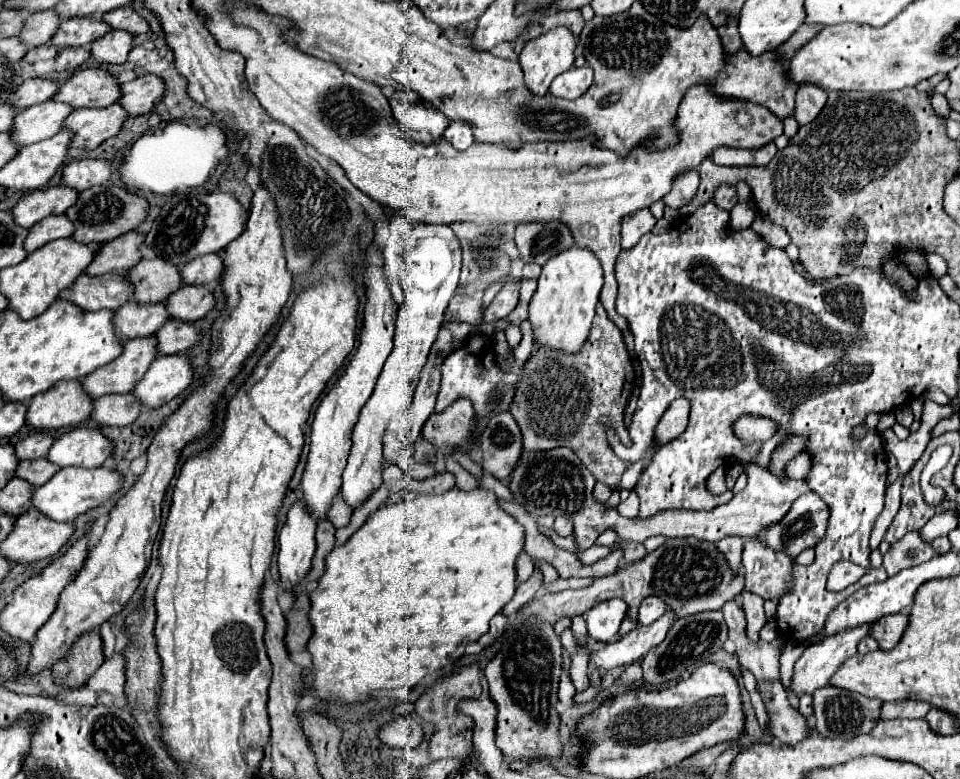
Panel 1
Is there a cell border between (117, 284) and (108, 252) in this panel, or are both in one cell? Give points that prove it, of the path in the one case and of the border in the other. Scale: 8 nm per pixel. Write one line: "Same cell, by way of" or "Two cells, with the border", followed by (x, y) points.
Two cells, with the border (84, 274), (91, 277), (96, 277), (99, 275), (105, 275), (105, 273), (124, 272)

